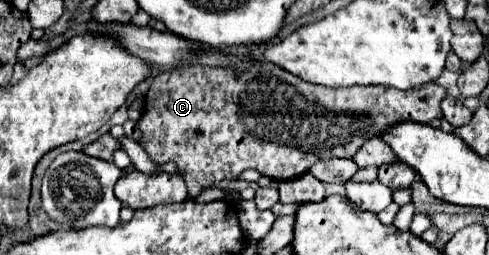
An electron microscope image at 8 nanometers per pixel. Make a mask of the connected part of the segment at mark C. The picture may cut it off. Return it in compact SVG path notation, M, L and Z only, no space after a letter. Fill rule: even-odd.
M260 61L246 71L236 71L230 67L212 69L200 65L184 65L182 69L178 67L174 71L162 71L154 77L152 87L146 95L142 119L138 121L142 131L140 145L156 163L174 161L180 167L180 175L188 181L190 197L194 197L212 183L236 179L246 169L256 169L260 175L276 181L288 181L290 177L300 177L310 165L320 159L352 159L368 139L380 137L388 127L396 123L430 123L434 117L440 117L440 103L444 97L446 89L438 83L426 83L418 89L408 91L384 85L328 89L322 85L300 81L300 77L268 61ZM268 105L278 105L278 113L266 113Z

